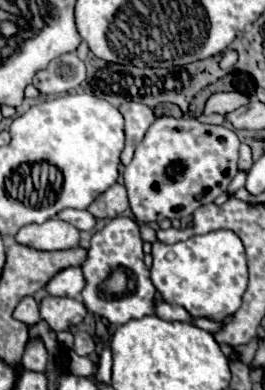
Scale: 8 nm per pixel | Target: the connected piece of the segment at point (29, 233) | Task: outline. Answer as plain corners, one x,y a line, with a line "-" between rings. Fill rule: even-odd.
50,218
44,224
28,224
20,228
16,242
36,250
66,250
78,244
78,230
72,224

